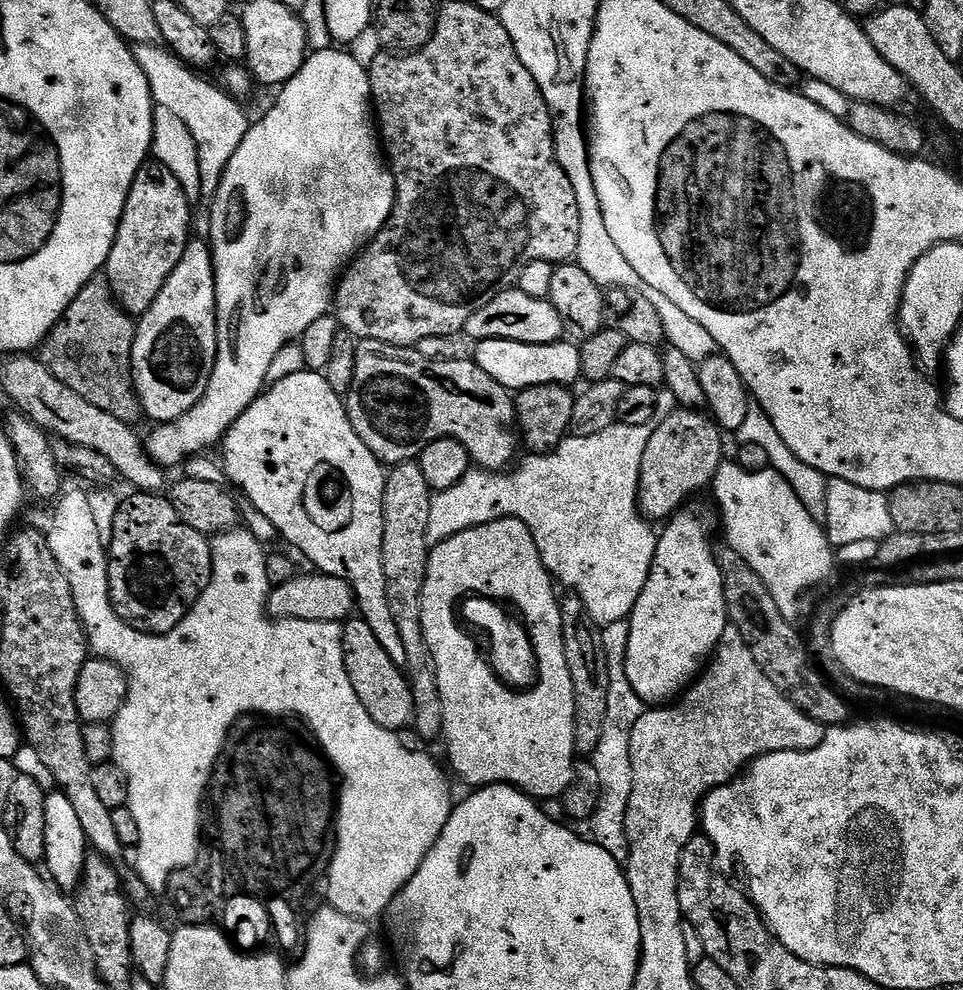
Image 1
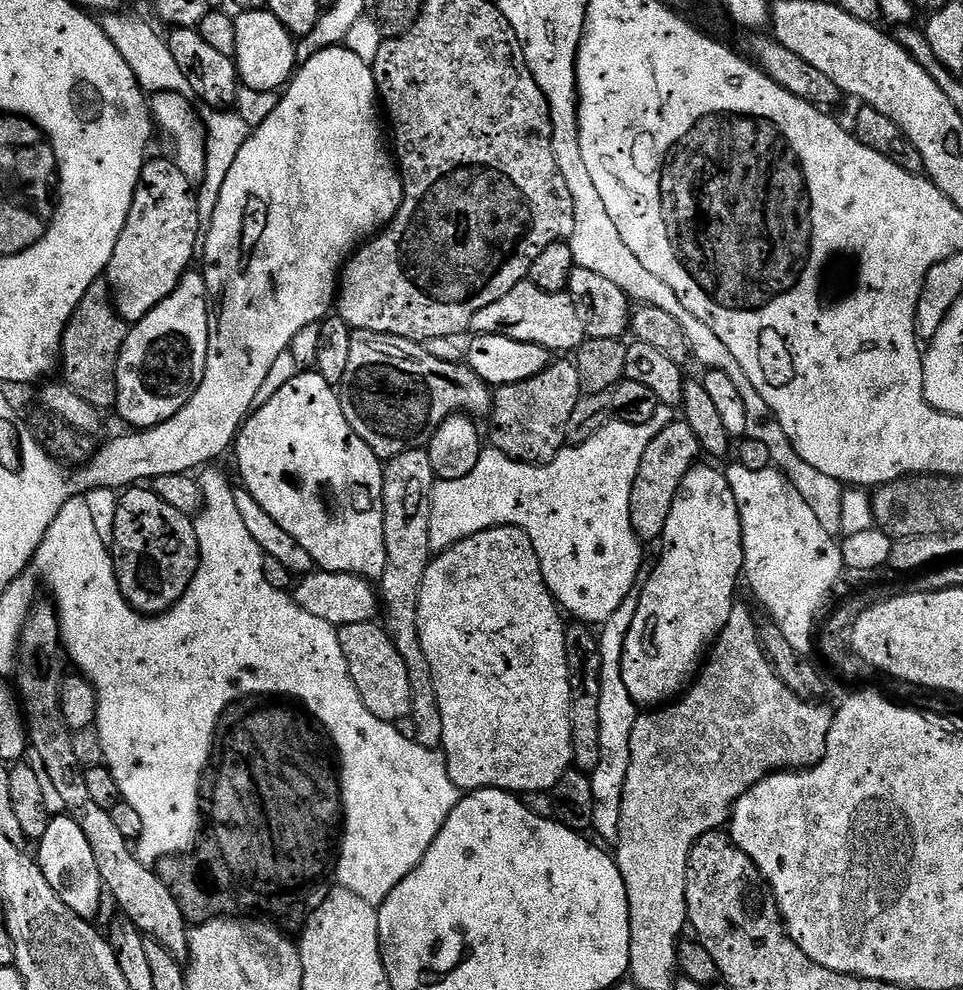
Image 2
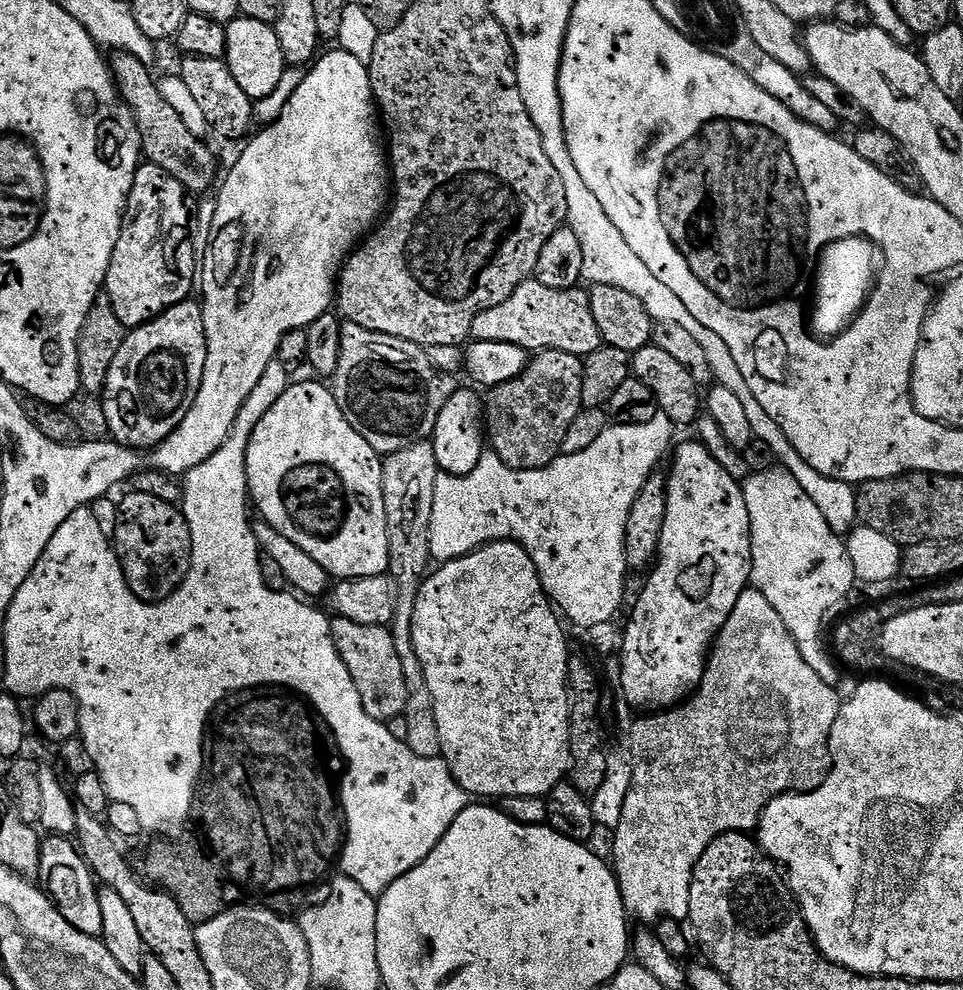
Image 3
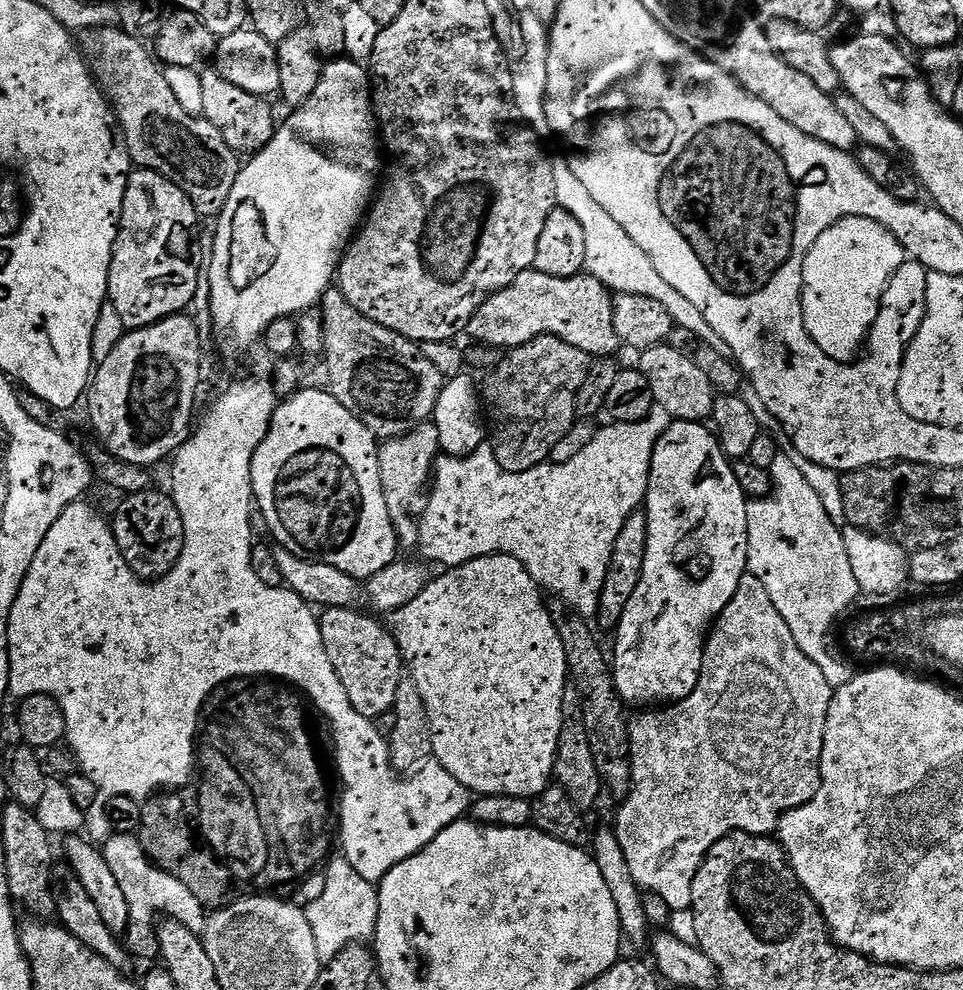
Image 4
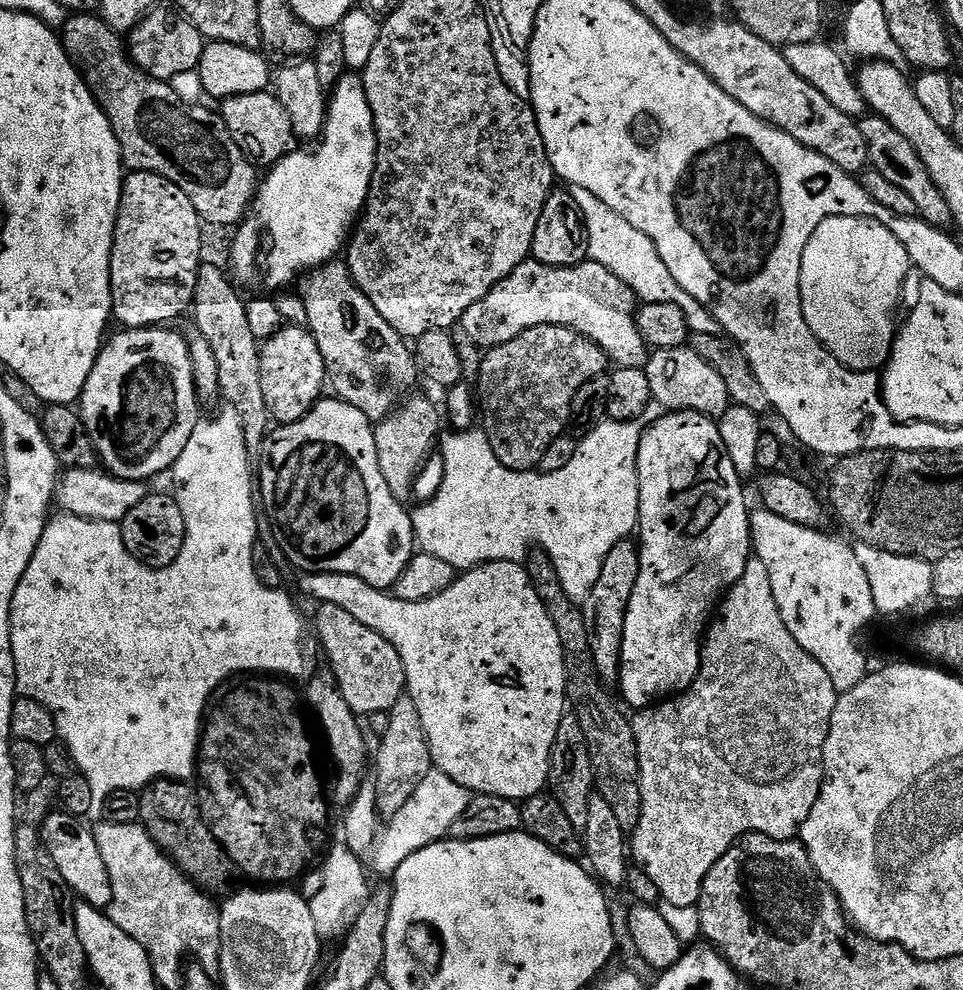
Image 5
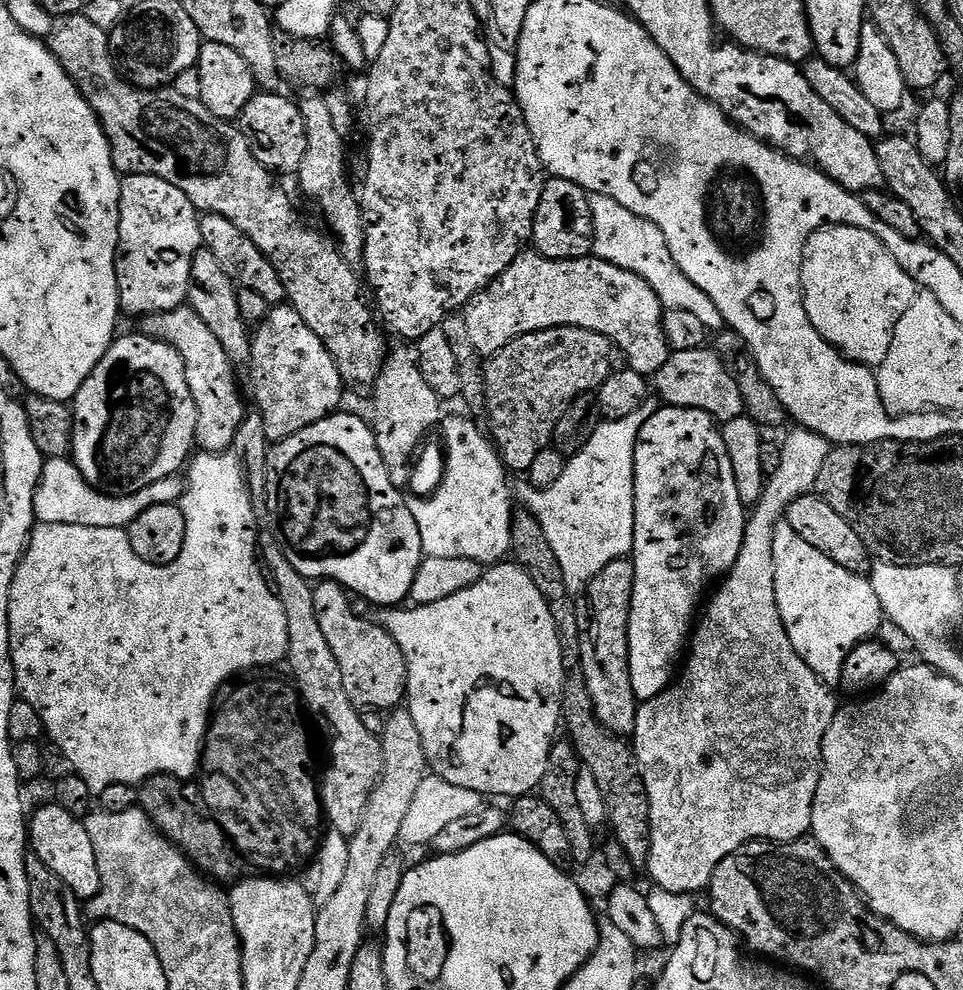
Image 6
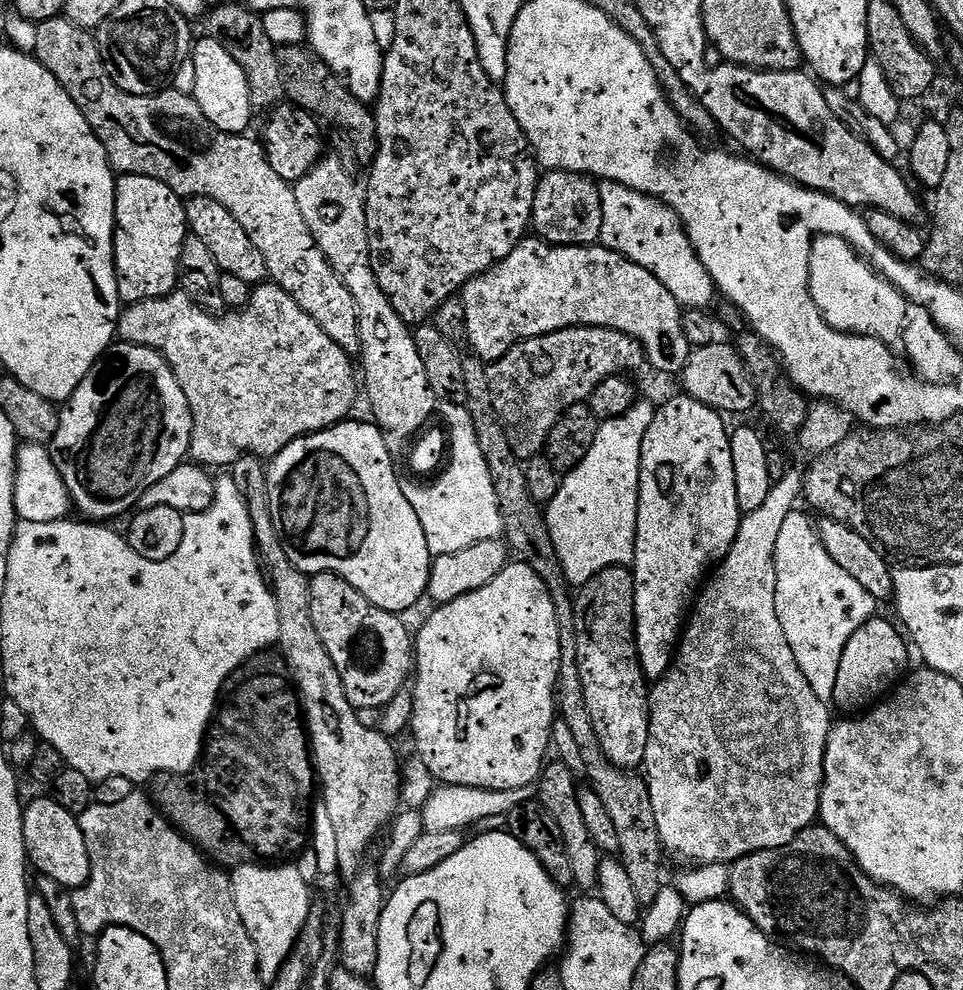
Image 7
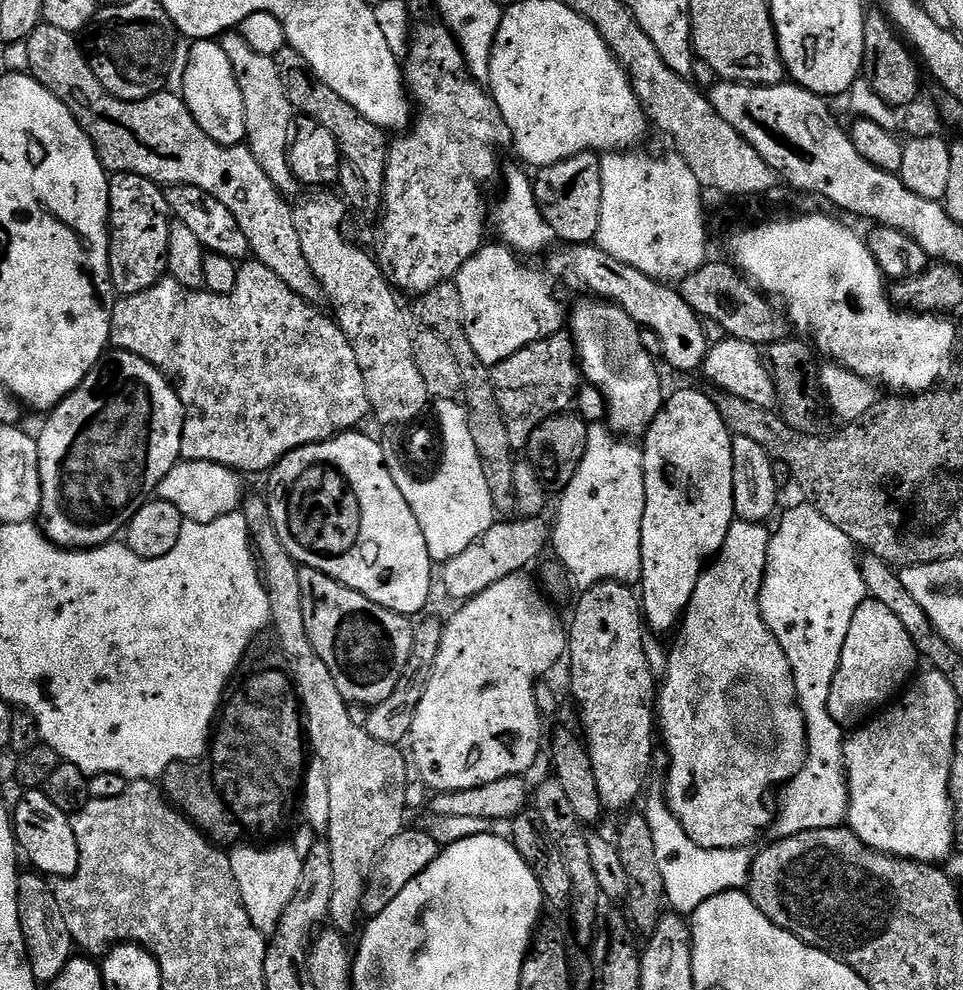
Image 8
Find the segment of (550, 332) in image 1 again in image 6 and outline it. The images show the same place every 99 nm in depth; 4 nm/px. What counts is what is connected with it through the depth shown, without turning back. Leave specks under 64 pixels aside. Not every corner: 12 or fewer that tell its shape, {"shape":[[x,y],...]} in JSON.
{"shape":[[521,252],[464,305],[484,358],[585,328],[655,377],[670,355],[650,282],[591,254]]}

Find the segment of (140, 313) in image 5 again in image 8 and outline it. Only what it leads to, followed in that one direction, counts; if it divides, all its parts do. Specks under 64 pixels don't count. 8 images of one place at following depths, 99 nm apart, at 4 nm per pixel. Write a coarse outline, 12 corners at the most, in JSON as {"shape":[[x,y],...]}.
{"shape":[[129,172],[108,182],[108,257],[120,296],[168,271],[165,189]]}

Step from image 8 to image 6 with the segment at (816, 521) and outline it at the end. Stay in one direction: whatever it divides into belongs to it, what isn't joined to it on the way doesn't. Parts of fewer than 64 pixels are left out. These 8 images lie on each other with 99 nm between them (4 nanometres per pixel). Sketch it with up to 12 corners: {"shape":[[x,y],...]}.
{"shape":[[774,534],[778,614],[821,682],[886,620],[867,575]]}

